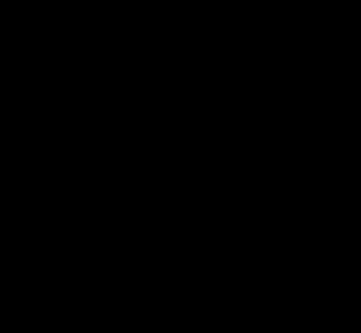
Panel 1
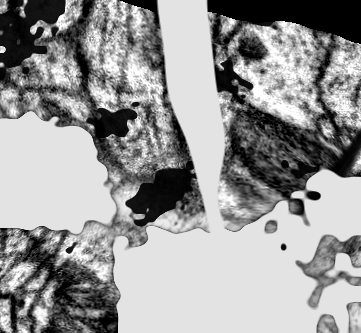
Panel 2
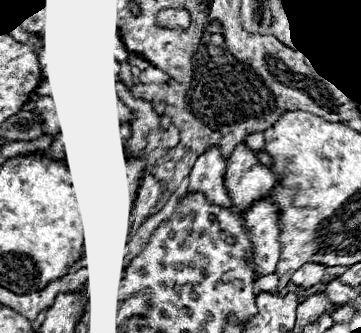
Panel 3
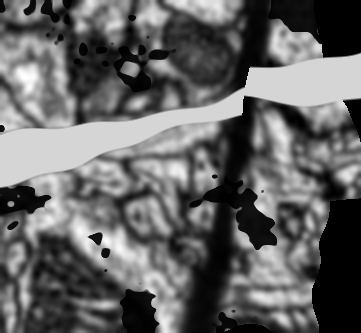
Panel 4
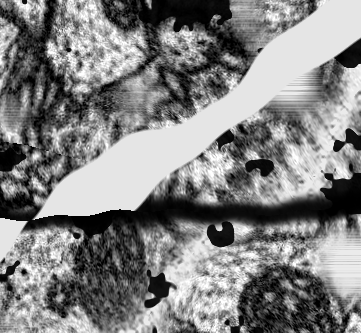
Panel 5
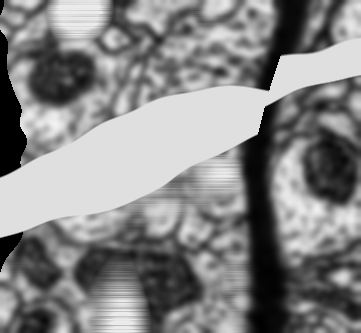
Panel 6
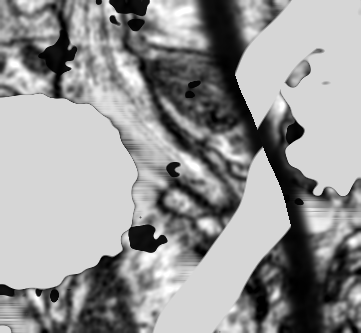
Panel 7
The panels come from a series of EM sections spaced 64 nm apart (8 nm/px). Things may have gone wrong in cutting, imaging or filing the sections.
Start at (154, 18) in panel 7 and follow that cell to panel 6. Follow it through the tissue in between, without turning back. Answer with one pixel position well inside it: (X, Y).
(292, 214)

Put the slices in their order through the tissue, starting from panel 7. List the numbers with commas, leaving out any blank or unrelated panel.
7, 2, 4, 5, 3, 6

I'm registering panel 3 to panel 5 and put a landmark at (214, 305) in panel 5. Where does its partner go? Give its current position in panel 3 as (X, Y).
(349, 151)

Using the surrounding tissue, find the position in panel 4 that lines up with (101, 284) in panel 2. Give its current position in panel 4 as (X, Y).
(76, 250)

